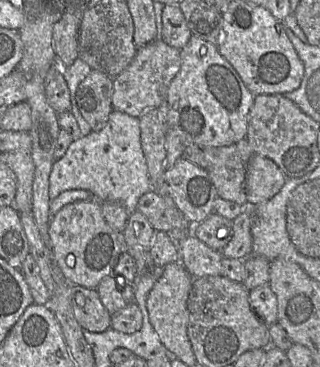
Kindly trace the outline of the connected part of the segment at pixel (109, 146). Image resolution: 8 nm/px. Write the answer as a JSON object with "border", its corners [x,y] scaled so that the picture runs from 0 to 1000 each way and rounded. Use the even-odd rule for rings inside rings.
{"border":[[[353,297],[322,351],[222,387],[200,425],[166,441],[153,480],[153,537],[163,545],[225,515],[272,518],[313,550],[378,550],[403,586],[428,572],[434,540],[472,515],[431,322]]]}

